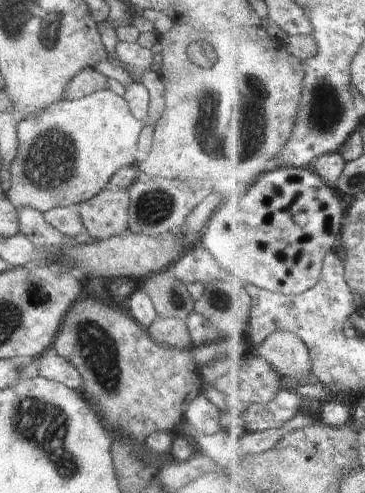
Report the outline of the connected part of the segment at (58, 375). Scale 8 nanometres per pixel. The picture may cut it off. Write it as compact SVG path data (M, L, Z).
M52 348L44 350L32 363L38 365L39 375L43 378L64 384L70 389L82 387L80 373L68 361L64 361L56 354Z

